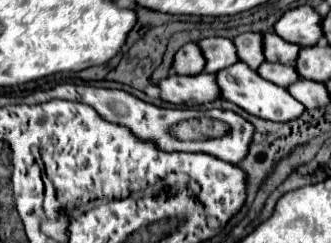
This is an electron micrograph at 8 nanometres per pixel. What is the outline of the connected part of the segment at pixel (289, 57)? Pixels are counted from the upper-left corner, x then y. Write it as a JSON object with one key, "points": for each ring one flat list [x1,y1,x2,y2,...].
{"points":[[267,32,263,38,263,52,265,52,267,62,295,64,295,58,299,58,299,50,301,50,301,46,285,42,275,32]]}

